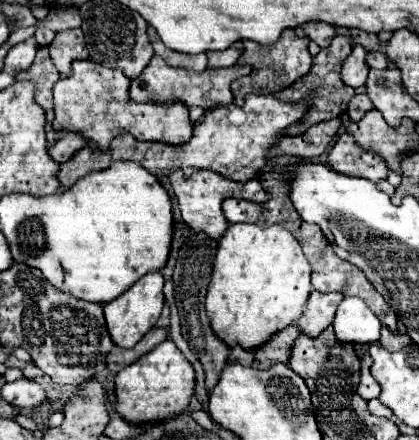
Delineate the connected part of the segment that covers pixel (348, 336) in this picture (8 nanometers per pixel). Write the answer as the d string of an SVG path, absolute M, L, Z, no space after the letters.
M346 296L334 318L334 332L340 342L370 344L380 338L380 320L376 314L356 296Z

